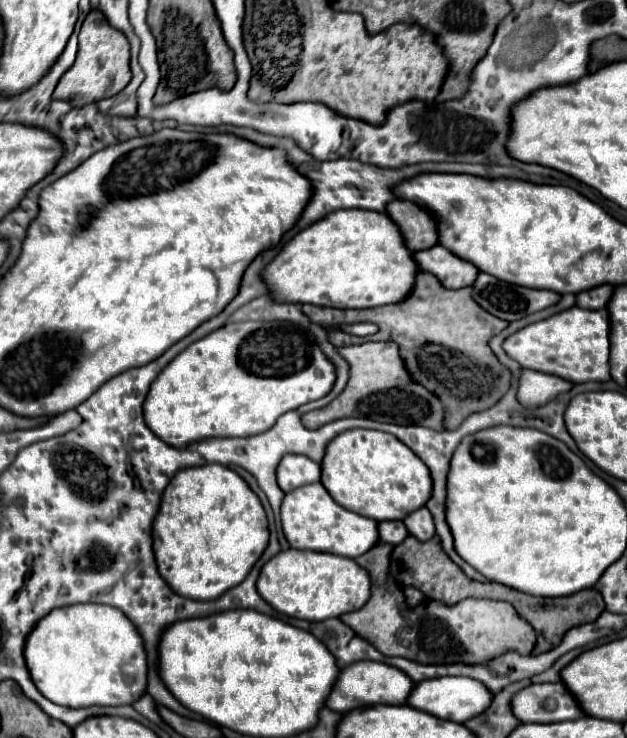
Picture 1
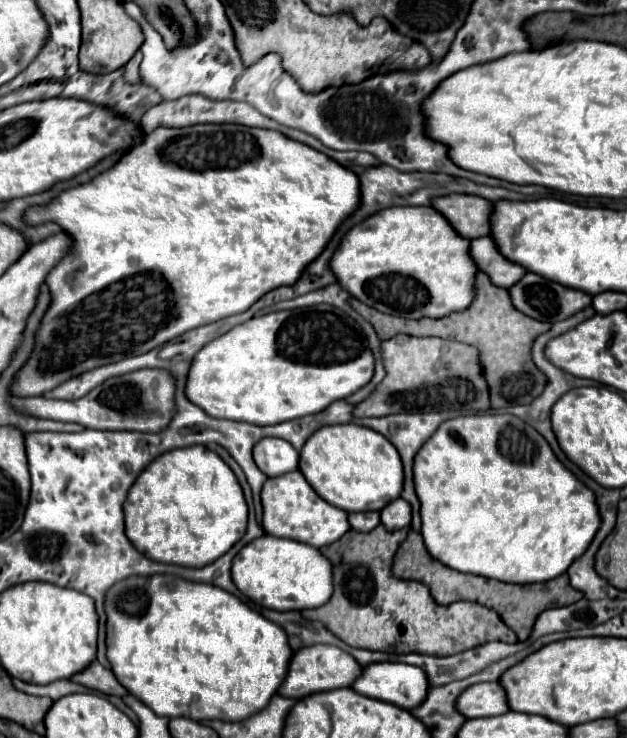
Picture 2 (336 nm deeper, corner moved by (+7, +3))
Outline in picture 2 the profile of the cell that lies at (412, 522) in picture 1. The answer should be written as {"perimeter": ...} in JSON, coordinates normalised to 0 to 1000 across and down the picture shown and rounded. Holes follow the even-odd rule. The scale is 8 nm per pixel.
{"perimeter":[[[632,676],[606,692],[606,709],[619,720],[632,720],[654,711],[654,684],[644,676]]]}

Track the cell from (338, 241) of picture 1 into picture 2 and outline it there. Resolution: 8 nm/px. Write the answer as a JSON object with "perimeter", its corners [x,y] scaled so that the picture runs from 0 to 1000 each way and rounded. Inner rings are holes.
{"perimeter":[[[625,280],[561,308],[549,318],[526,359],[539,375],[539,383],[555,397],[609,424],[648,432],[702,432],[724,421],[746,419],[759,402],[756,381],[766,364],[746,337],[750,327],[734,321],[715,297],[692,280]]]}

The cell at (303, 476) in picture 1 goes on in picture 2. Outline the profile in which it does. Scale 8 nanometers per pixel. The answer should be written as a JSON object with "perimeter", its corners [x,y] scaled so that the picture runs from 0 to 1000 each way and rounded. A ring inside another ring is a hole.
{"perimeter":[[[421,592],[405,603],[402,617],[411,636],[427,646],[475,636],[475,611],[453,595]]]}

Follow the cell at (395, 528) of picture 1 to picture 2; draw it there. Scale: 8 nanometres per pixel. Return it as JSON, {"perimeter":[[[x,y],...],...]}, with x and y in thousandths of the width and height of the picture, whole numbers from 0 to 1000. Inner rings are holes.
{"perimeter":[[[600,692],[587,695],[555,695],[558,717],[565,720],[593,720],[606,709],[606,698]]]}

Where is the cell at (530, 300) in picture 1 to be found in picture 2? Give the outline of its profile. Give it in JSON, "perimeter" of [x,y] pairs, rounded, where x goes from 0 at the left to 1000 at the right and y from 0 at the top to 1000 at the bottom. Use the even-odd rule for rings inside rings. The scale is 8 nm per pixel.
{"perimeter":[[[855,370],[836,373],[836,378],[813,392],[813,402],[820,416],[836,427],[874,438],[900,435],[900,430],[912,430],[944,411],[938,397],[874,381]]]}

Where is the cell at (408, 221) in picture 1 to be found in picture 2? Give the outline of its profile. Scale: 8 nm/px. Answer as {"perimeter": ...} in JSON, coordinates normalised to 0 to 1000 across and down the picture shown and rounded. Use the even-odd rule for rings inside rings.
{"perimeter":[[[715,264],[695,267],[689,275],[702,283],[721,308],[743,324],[781,318],[781,294],[788,275],[762,264]]]}

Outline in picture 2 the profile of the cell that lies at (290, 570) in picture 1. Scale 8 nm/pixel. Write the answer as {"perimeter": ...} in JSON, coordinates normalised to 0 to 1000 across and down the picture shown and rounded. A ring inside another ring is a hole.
{"perimeter":[[[418,725],[389,738],[370,760],[373,793],[405,817],[440,828],[482,828],[517,820],[530,806],[530,766],[498,738]]]}

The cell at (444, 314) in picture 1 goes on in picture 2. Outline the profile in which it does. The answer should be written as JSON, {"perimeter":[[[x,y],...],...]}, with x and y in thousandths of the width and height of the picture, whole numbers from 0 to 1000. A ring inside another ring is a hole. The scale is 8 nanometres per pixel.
{"perimeter":[[[766,370],[759,378],[759,408],[734,424],[721,424],[705,432],[641,432],[641,430],[622,430],[612,427],[584,411],[574,411],[571,405],[558,408],[561,416],[584,432],[593,435],[600,443],[606,459],[622,459],[635,451],[648,454],[667,454],[667,457],[708,457],[708,459],[727,459],[737,465],[750,465],[753,470],[766,473],[769,478],[769,495],[775,503],[778,524],[785,533],[785,554],[813,551],[813,549],[839,549],[848,546],[871,524],[874,514],[871,508],[852,495],[848,489],[848,465],[858,454],[871,451],[880,440],[855,435],[836,424],[829,424],[813,405],[810,392],[791,389],[778,373]]]}

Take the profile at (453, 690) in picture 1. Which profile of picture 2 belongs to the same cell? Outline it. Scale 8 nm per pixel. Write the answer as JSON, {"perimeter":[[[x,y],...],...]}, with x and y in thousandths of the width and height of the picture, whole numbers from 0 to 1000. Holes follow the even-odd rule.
{"perimeter":[[[593,898],[577,904],[574,917],[561,928],[574,942],[606,947],[641,961],[657,961],[676,950],[683,923],[673,907],[648,898]]]}

